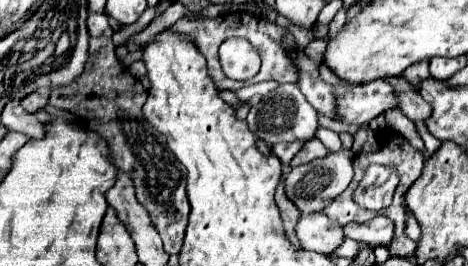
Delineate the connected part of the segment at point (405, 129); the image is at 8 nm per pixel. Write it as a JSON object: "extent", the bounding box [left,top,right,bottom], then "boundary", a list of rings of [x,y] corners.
{"extent":[386,108,428,161],"boundary":[[[390,108],[390,110],[386,110],[386,118],[388,118],[388,126],[390,126],[394,132],[400,132],[402,136],[406,136],[406,138],[414,144],[414,148],[422,152],[422,157],[424,161],[426,161],[428,154],[423,141],[420,140],[418,132],[416,132],[416,128],[414,128],[414,122],[410,122],[410,120],[400,112],[400,108]]]}

